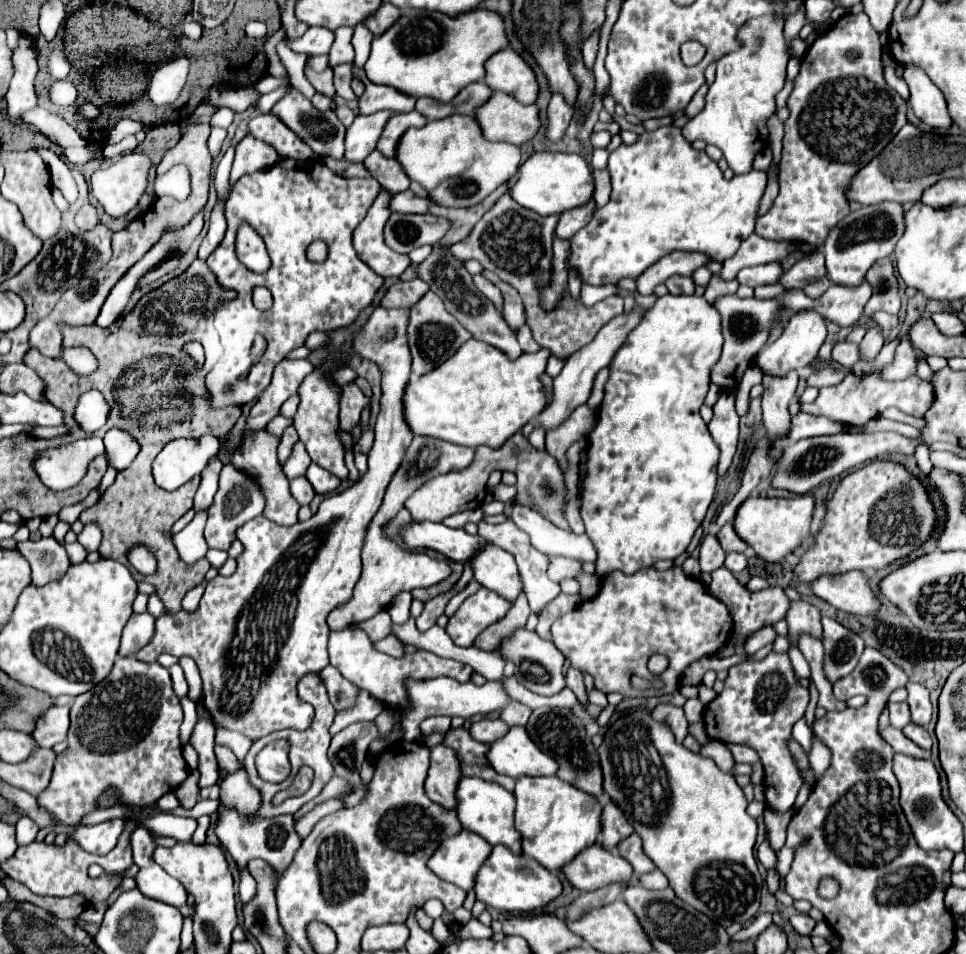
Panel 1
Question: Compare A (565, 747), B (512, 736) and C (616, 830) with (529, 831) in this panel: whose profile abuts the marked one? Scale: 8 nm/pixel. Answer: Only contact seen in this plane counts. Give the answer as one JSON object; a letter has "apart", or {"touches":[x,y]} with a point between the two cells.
{"A":{"touches":[577,788]},"B":{"touches":[535,776]},"C":{"touches":[600,821]}}

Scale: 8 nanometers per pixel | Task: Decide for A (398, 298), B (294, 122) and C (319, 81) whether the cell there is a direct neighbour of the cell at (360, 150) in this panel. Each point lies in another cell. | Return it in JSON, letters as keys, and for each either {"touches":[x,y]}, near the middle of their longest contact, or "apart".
{"A":"apart","B":{"touches":[343,143]},"C":"apart"}

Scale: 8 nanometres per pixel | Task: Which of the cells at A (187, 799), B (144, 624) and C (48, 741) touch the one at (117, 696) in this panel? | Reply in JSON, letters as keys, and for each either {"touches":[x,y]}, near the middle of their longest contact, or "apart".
{"A":{"touches":[183,782]},"B":{"touches":[125,656]},"C":{"touches":[69,722]}}

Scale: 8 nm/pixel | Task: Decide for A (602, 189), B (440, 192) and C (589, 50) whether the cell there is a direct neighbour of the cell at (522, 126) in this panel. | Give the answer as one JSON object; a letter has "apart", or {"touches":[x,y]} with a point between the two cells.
{"A":"apart","B":{"touches":[491,140]},"C":"apart"}

